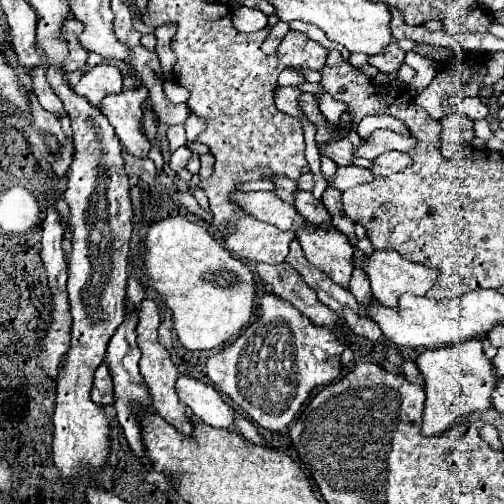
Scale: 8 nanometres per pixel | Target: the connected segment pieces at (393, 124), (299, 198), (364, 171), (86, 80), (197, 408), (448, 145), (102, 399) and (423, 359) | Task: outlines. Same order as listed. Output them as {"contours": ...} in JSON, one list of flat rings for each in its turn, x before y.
{"contours":[[[390,115,365,116,357,126,357,133,361,138,365,138,377,129,390,129,402,135,409,134,406,125]],[[296,190,296,192,294,192,294,208,296,208,296,212,300,212,300,216,304,216,310,224,320,224,320,226,332,224,332,218,330,218,328,210,324,208,322,200,316,200,310,192]],[[338,166,336,174,328,180,328,184,340,192,358,186,358,184,366,184,372,182,376,176,368,170,368,168,358,168,358,166]],[[96,64,74,86,78,96,86,96,90,104,98,106,104,96,118,94,122,90,122,74,112,64]],[[180,374,176,380,176,392,182,404,188,406,194,412,194,416,200,418,204,424,214,428,236,430,234,426,236,412,220,398,220,394,212,386]],[[448,114,438,122,442,126,440,154,444,158,452,158,460,148,470,146,470,140,474,138,474,124,470,118,462,114]],[[100,364,100,366,98,366,98,370,96,370,96,374,94,374,94,390,92,390,90,398,92,398,98,406,114,404,112,378,110,378,110,372,108,372,106,364]],[[464,340,462,344,426,350,416,356,416,366,424,376,426,404,422,414,422,434,434,436,454,426,458,416,466,416,474,410,492,408,490,394,496,382,492,360,484,356,482,340]]]}

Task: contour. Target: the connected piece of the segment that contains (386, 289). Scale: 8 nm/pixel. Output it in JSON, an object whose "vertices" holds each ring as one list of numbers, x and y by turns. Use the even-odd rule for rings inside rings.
{"vertices":[[374,250,372,254,366,254,366,264,360,266,360,268,368,276,368,282,370,282,374,298,380,304,390,306,390,308,394,308,398,296,404,294,404,292,416,294,416,296,424,296,432,288,432,284,436,282,436,278,438,278,438,270,428,268,424,264,408,262,396,250]]}

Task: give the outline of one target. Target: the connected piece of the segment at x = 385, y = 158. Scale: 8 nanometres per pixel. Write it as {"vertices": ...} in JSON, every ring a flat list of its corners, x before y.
{"vertices":[[388,152,388,154,382,154,380,158,376,158,370,168,378,176,388,176,388,174,404,170,408,164,410,164,410,158,404,152]]}

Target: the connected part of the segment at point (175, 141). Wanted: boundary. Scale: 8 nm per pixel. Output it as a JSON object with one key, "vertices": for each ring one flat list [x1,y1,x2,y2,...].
{"vertices":[[183,125,170,126,167,131,167,140,169,142,169,150,172,154,180,146,187,143,186,133]]}

